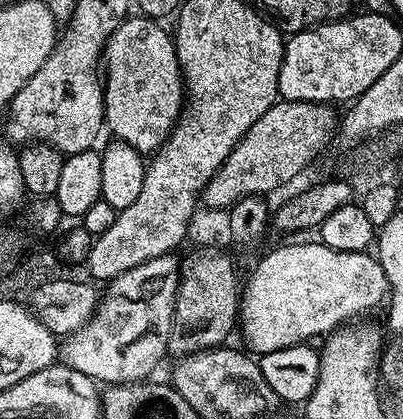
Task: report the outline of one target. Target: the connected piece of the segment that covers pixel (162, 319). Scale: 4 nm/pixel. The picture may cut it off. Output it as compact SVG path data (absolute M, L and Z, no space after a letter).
M178 255L158 256L125 274L115 276L101 292L101 299L95 305L95 312L87 324L72 332L61 344L61 360L73 370L81 370L90 380L103 386L117 384L137 384L148 379L147 376L168 355L167 339L171 333L171 319L175 313L175 295L179 289Z

